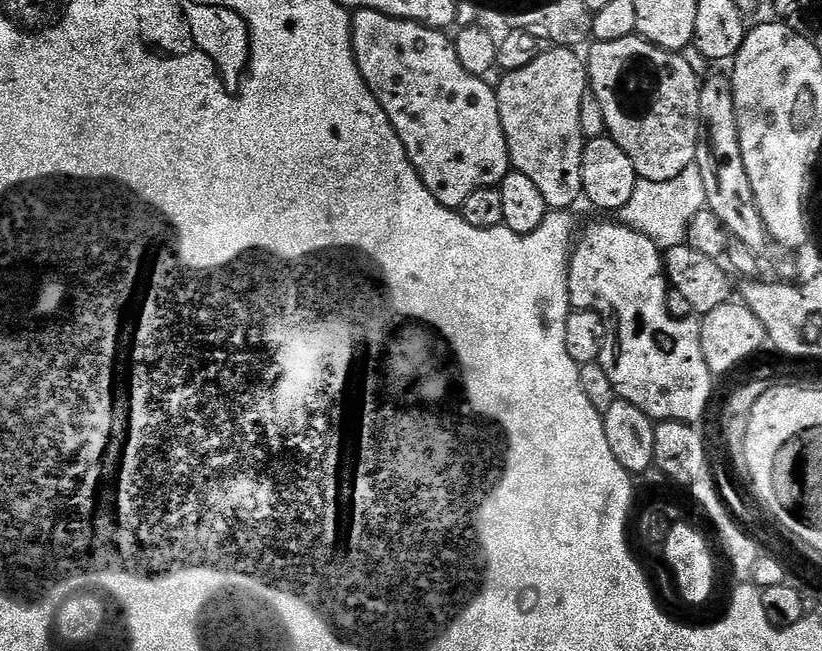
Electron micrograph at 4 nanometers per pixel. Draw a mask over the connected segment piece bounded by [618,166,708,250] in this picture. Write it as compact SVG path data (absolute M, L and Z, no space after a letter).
M693 166L682 174L678 174L678 178L670 178L670 182L637 179L634 198L630 198L630 202L626 202L626 206L620 209L618 220L619 223L626 224L629 228L637 228L642 234L646 234L646 238L653 240L661 250L667 250L687 241L688 231L695 216L706 208L707 202L706 186L702 182L702 174L699 167Z

